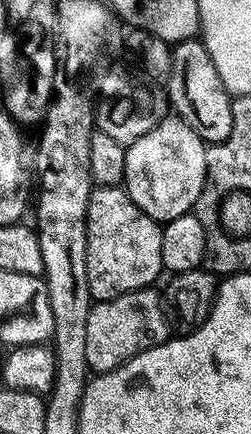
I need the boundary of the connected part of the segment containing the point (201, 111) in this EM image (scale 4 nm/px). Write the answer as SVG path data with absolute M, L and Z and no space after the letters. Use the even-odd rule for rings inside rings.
M202 39L183 40L171 50L171 73L165 95L175 107L174 115L203 139L204 145L220 144L233 130L232 93L221 82Z

